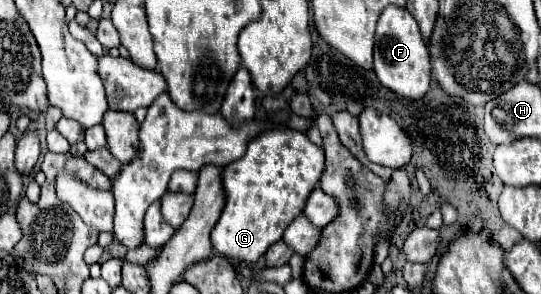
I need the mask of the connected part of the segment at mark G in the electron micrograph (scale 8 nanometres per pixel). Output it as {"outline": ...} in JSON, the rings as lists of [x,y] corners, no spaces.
{"outline":[[[286,125],[268,127],[258,133],[248,143],[246,155],[230,163],[222,173],[224,209],[212,229],[212,245],[216,253],[236,261],[256,263],[272,243],[282,239],[284,229],[294,217],[302,213],[322,169],[324,151],[314,145],[306,133]]]}

